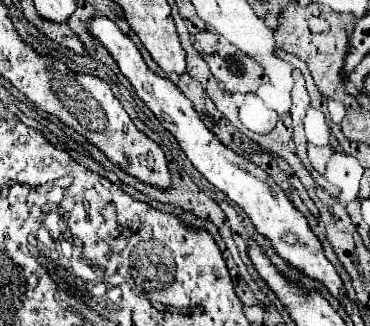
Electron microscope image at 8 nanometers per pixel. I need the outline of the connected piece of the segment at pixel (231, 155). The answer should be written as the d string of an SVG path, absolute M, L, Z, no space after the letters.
M95 16L89 24L89 32L95 38L99 38L99 42L109 50L109 54L117 62L121 74L133 84L137 96L149 106L149 110L155 114L155 118L175 136L175 140L179 142L181 150L187 154L191 164L213 186L217 186L221 192L225 192L235 204L239 204L249 214L255 228L271 240L271 244L279 252L279 256L285 258L291 266L303 270L309 278L323 282L331 292L335 288L343 288L341 276L337 274L335 266L325 258L323 246L317 240L317 236L311 232L307 218L293 206L293 202L275 184L275 180L263 168L255 166L247 158L243 158L243 156L235 154L231 148L223 146L219 142L219 138L215 138L215 134L211 134L211 130L207 130L205 122L195 114L191 100L185 98L171 80L161 78L147 68L135 42L129 36L125 36L113 20L103 18L103 16Z

